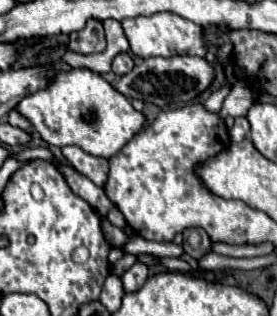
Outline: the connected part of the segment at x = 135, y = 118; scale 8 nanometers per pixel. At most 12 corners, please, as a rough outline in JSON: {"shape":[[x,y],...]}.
{"shape":[[59,72],[17,104],[51,146],[113,158],[143,112],[101,74]]}

